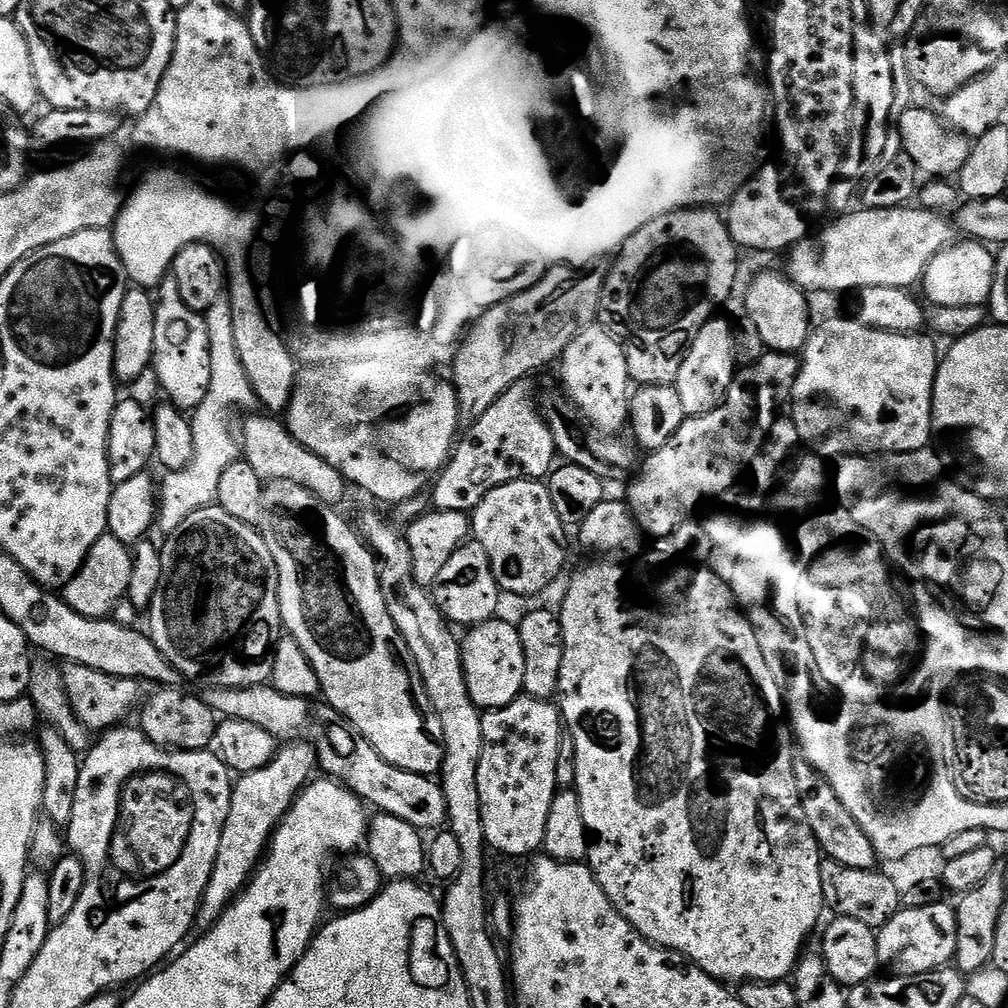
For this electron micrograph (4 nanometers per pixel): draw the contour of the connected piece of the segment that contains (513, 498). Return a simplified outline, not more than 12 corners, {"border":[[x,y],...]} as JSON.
{"border":[[543,479],[494,486],[470,532],[507,595],[568,560]]}

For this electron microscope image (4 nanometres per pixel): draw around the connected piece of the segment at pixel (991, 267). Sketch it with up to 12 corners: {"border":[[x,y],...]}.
{"border":[[964,238],[924,271],[929,305],[992,299],[996,256]]}

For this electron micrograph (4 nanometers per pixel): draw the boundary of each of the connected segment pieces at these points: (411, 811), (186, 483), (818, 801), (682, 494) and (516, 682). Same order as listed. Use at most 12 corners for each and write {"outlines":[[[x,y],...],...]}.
{"outlines":[[[267,683],[209,688],[217,717],[307,737],[319,771],[376,812],[445,827],[439,779],[386,762],[331,711]],[[221,298],[203,313],[210,386],[191,413],[194,456],[158,488],[158,528],[216,504],[241,459],[232,412],[258,401]],[[800,758],[794,782],[829,860],[858,870],[878,855],[832,784]],[[765,351],[643,457],[626,503],[668,537],[745,475],[800,362]],[[501,618],[475,625],[460,657],[477,708],[524,690],[520,629]]]}

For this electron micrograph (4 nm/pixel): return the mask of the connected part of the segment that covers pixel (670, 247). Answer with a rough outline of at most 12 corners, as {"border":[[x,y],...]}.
{"border":[[715,207],[642,226],[599,323],[633,385],[675,385],[732,296],[738,249]]}

